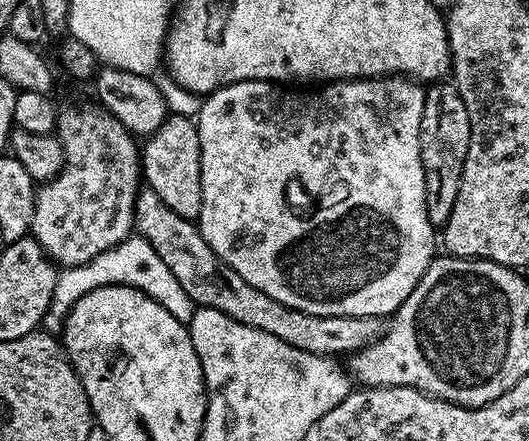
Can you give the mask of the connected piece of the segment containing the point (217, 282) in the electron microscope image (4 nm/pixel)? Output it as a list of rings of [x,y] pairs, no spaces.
[[[138,190],[133,225],[136,234],[147,240],[151,249],[155,249],[166,263],[167,269],[175,273],[175,281],[183,285],[183,293],[187,293],[197,307],[219,309],[219,313],[227,313],[227,317],[251,329],[263,329],[263,333],[271,333],[271,337],[279,337],[279,341],[287,341],[287,345],[295,345],[295,349],[303,349],[312,355],[348,357],[381,335],[382,316],[335,317],[303,313],[267,297],[267,293],[259,293],[259,289],[247,285],[247,281],[219,258],[207,241],[203,241],[200,226],[194,220],[179,217],[179,213],[167,209],[167,205],[159,201],[159,193]]]

